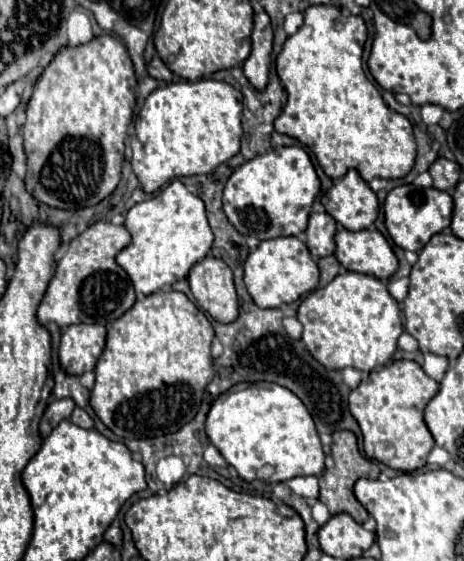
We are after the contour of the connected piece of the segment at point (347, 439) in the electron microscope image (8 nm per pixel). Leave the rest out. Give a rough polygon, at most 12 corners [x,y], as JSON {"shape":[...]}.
{"shape":[[335,431],[333,467],[319,477],[329,513],[363,523],[369,513],[353,495],[359,477],[379,467],[357,449],[351,431]]}

